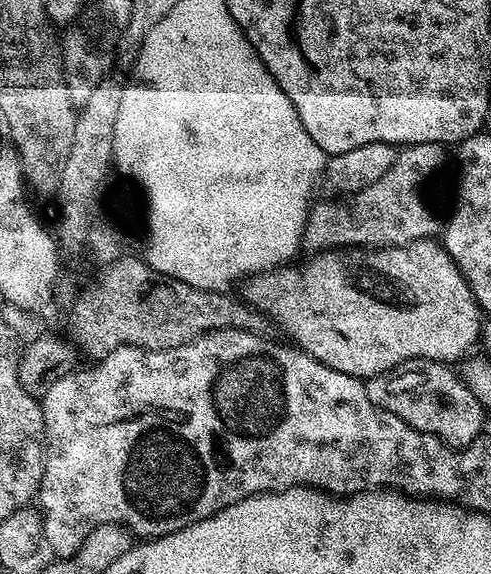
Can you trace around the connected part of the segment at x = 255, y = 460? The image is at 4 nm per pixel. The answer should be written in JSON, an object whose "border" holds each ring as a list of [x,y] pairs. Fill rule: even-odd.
{"border":[[[225,327],[216,331],[207,331],[204,335],[199,335],[191,343],[186,343],[180,347],[174,347],[168,351],[147,351],[143,347],[118,347],[113,349],[105,356],[98,360],[88,371],[75,371],[72,375],[63,375],[60,379],[55,379],[46,384],[45,390],[41,395],[41,406],[43,408],[43,429],[45,432],[45,458],[43,461],[43,479],[39,483],[39,494],[37,496],[38,506],[41,508],[43,517],[43,539],[46,542],[59,543],[66,535],[82,536],[88,529],[105,525],[106,523],[116,523],[127,528],[132,536],[138,537],[140,540],[146,541],[149,539],[160,539],[162,535],[169,533],[177,533],[181,529],[191,527],[195,523],[199,523],[203,519],[208,519],[210,515],[216,515],[221,509],[225,509],[229,505],[233,505],[242,499],[248,499],[254,495],[268,495],[270,491],[287,491],[290,487],[310,487],[311,490],[320,493],[326,493],[332,497],[346,497],[355,495],[358,491],[373,491],[376,489],[394,489],[404,493],[437,493],[438,498],[443,501],[451,501],[456,497],[455,491],[451,487],[447,487],[451,483],[451,466],[455,463],[456,452],[452,448],[447,447],[437,437],[433,437],[429,433],[421,433],[417,429],[413,429],[409,425],[405,425],[405,421],[401,421],[401,417],[393,417],[393,413],[389,413],[385,409],[375,407],[373,401],[369,401],[367,396],[367,385],[364,380],[357,378],[349,373],[341,373],[337,369],[327,367],[324,363],[318,363],[306,351],[296,349],[294,346],[282,347],[279,343],[274,343],[271,337],[264,337],[257,333],[249,333],[241,329],[233,327]]]}

